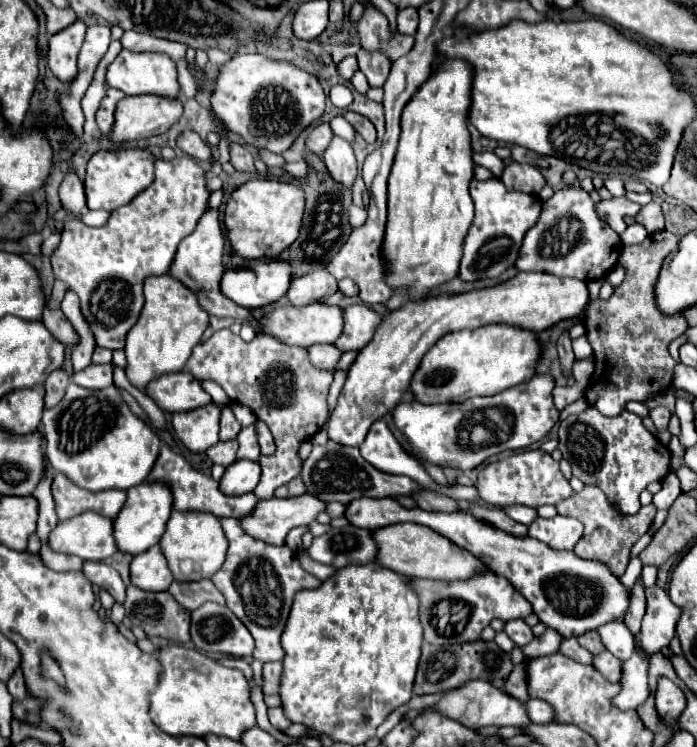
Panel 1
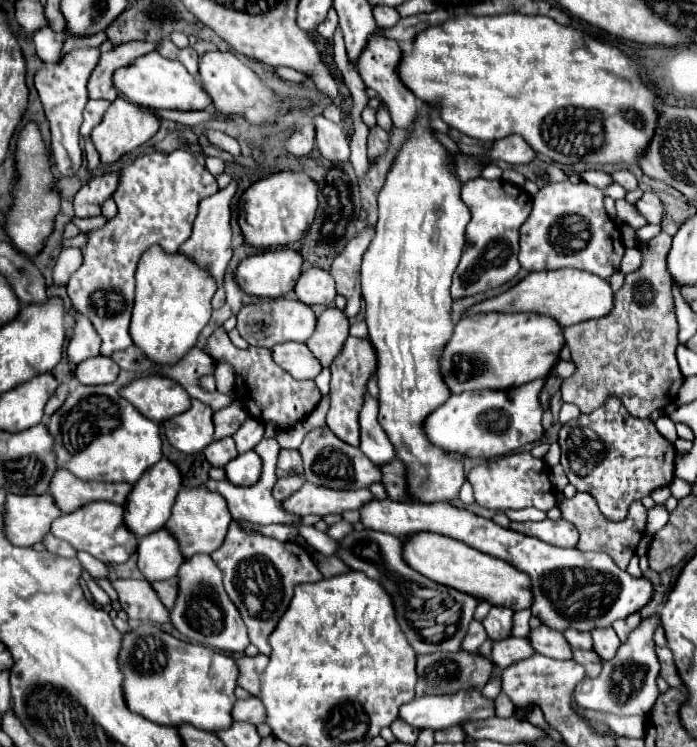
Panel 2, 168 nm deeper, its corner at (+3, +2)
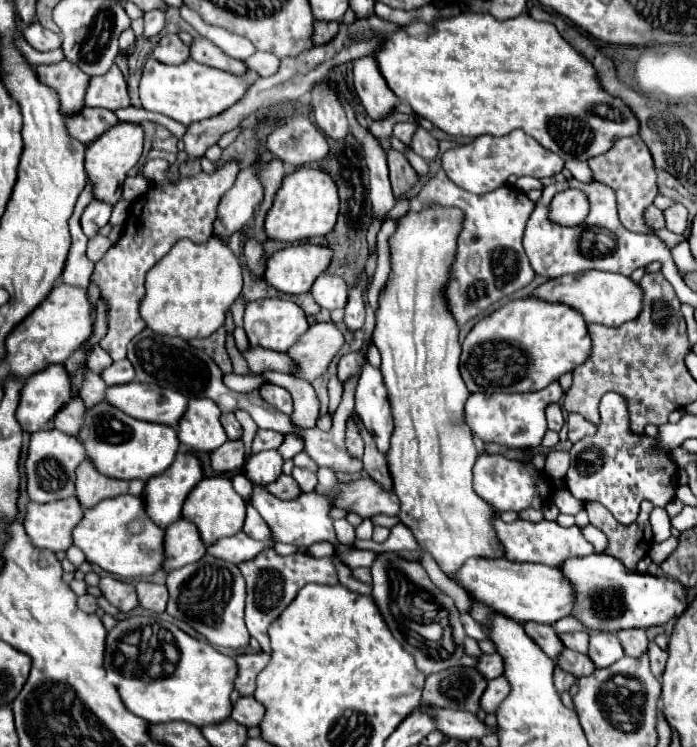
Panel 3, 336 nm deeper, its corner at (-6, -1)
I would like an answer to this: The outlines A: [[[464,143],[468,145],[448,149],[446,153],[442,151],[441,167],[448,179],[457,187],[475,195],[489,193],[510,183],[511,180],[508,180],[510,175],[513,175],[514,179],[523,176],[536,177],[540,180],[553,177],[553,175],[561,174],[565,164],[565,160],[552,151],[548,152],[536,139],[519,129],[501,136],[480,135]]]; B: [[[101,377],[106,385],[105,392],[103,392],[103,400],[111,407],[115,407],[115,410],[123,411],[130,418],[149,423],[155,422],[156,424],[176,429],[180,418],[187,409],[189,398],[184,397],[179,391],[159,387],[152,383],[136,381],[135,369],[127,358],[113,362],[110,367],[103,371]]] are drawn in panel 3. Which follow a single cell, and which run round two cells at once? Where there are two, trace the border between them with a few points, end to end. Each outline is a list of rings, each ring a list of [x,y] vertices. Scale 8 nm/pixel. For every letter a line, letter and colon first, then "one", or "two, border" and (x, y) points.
A: one
B: two, border (134, 380), (120, 383), (106, 386)

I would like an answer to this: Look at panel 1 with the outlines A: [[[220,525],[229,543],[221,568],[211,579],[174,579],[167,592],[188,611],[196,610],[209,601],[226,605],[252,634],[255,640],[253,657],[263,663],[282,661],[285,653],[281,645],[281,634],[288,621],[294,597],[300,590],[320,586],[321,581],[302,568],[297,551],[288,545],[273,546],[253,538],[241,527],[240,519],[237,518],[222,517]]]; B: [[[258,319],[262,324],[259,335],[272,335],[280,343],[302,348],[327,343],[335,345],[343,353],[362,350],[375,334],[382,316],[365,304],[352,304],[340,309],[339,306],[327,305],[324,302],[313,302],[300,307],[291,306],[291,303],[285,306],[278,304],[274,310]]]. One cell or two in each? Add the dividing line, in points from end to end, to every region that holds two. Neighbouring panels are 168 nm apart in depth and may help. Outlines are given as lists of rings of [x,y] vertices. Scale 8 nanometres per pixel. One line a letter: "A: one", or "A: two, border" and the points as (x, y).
A: two, border (211, 579), (213, 585), (223, 596), (225, 604)
B: two, border (343, 309), (342, 328), (339, 335), (332, 342), (333, 344)

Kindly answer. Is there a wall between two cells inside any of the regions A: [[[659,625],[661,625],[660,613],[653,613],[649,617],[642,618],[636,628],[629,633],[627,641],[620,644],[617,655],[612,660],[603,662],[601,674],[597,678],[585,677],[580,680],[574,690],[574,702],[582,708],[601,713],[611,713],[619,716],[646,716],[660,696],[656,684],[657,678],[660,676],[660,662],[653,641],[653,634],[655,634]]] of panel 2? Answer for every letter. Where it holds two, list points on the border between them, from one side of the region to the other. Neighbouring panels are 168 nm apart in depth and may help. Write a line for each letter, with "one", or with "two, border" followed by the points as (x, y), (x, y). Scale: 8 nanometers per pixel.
A: one

